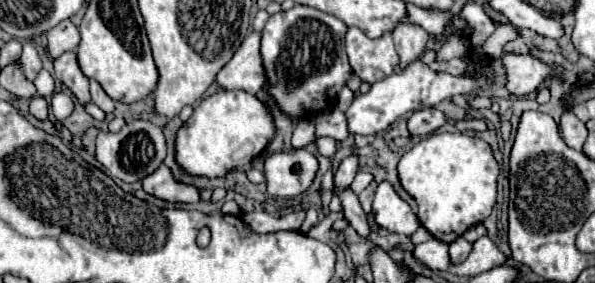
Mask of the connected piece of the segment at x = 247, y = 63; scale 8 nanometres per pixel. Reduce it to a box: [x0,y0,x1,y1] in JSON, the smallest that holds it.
[217,31,265,91]

